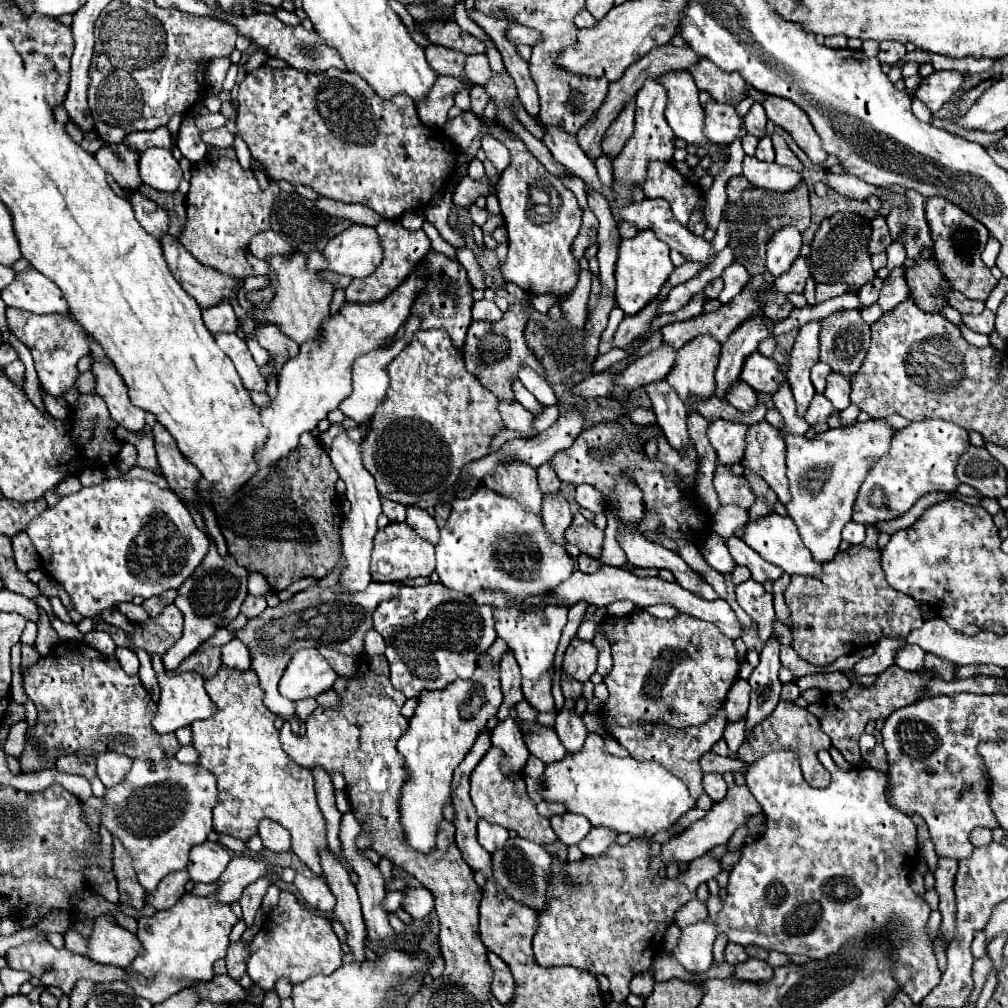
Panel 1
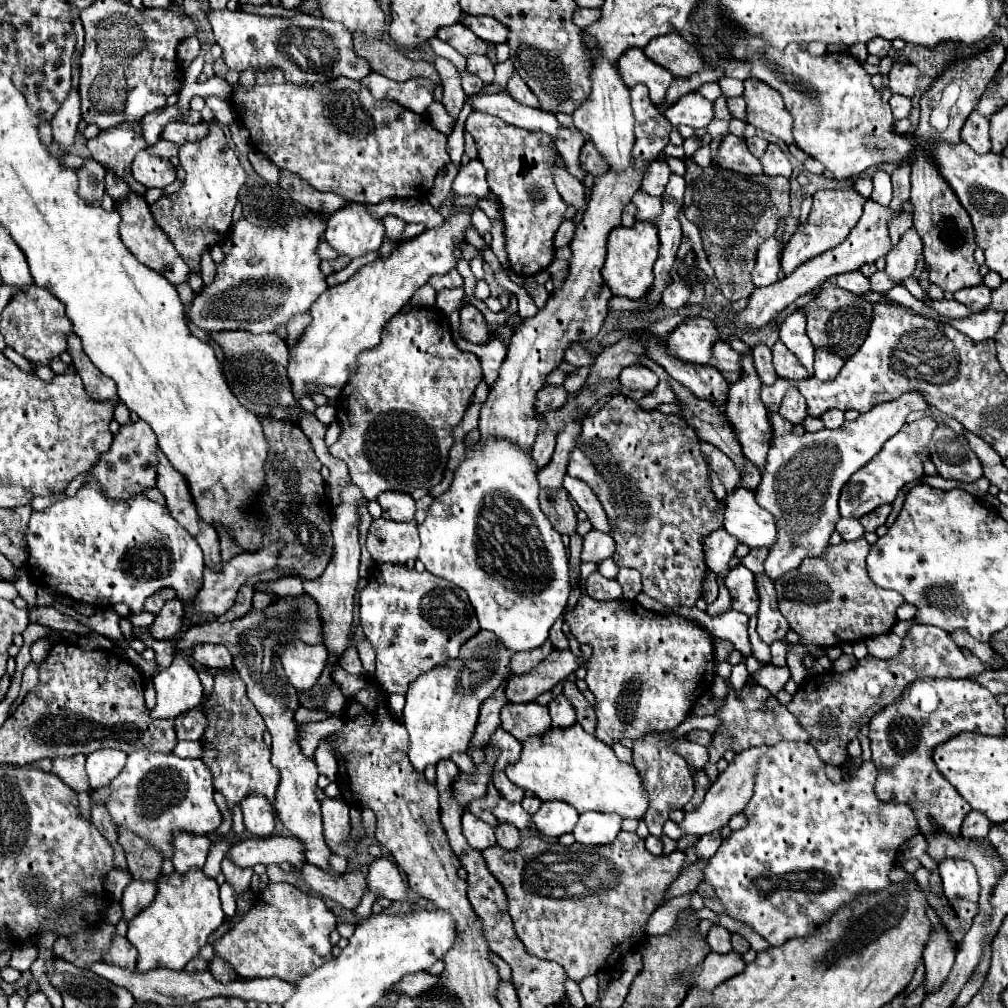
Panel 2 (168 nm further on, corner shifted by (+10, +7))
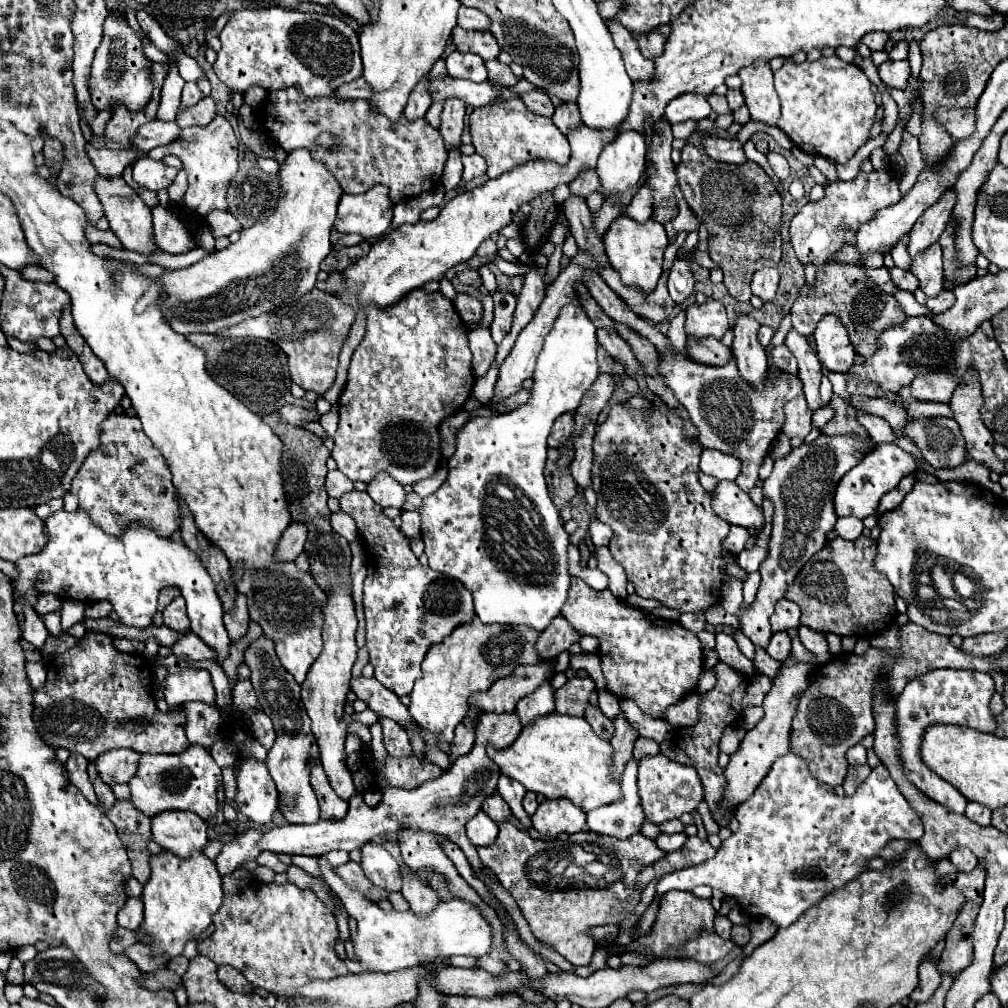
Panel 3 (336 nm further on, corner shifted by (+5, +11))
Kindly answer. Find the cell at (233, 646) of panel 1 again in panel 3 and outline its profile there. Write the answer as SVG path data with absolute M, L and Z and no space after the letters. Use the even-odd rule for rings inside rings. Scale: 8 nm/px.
M189 633L189 637L181 637L177 641L177 647L171 647L171 651L187 661L201 661L201 659L217 659L217 651L203 643L197 635Z

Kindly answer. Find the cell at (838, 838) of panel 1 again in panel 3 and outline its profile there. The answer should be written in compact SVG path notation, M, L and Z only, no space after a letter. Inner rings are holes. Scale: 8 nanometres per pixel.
M793 751L775 759L769 773L757 787L757 793L737 807L735 817L739 821L739 831L721 843L717 855L701 865L665 875L658 881L655 899L660 899L670 890L691 891L697 886L707 885L737 899L741 909L751 917L767 917L777 927L789 927L823 897L845 887L859 873L863 873L869 861L875 859L889 841L903 837L907 837L907 841L917 841L923 837L921 819L905 801L883 765L873 767L869 777L853 795L837 795L833 787L815 779L807 767L807 761Z

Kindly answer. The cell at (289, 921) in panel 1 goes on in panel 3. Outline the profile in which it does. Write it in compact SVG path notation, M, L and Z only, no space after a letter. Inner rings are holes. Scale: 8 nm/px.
M249 883L241 893L233 897L223 897L223 905L213 919L215 933L199 943L201 955L209 957L217 965L231 965L239 969L251 985L263 987L265 991L277 995L279 999L287 999L289 993L297 993L297 989L311 979L333 979L337 975L345 975L349 969L335 953L337 939L337 921L331 909L313 893L301 891L297 885L285 883Z

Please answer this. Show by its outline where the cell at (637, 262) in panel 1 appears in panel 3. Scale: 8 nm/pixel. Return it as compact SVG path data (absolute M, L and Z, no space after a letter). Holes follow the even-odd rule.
M623 215L621 219L615 219L611 223L609 231L603 237L603 243L609 263L621 275L623 285L639 287L643 293L651 293L657 287L657 281L663 273L663 253L669 245L667 233L661 223L657 223L655 219L649 219L647 223L637 223L631 217Z

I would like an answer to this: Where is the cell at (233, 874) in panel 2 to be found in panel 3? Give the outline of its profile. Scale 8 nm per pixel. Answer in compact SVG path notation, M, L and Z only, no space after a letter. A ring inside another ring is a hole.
M247 829L243 833L237 835L235 841L225 843L219 857L215 859L217 871L219 873L231 873L235 869L239 869L245 861L255 861L257 855L261 853L261 849L257 847L257 841L261 839L261 831L259 829Z

